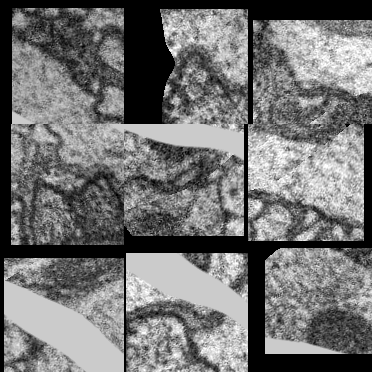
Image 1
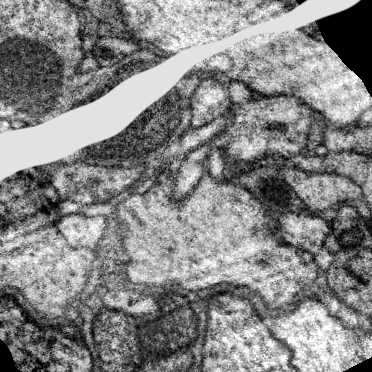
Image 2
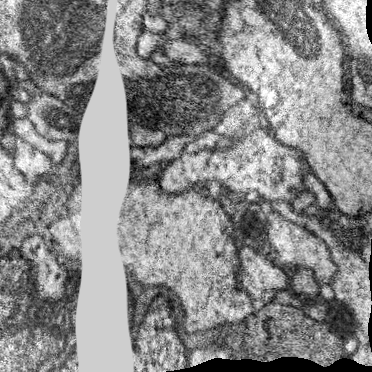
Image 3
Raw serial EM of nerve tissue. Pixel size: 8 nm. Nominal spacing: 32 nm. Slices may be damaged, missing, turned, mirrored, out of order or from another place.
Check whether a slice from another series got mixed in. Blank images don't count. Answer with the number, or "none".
none

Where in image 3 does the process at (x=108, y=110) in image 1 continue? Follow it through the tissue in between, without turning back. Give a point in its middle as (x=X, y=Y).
(x=261, y=279)

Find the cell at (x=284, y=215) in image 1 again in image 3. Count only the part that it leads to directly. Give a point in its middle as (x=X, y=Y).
(x=242, y=118)

